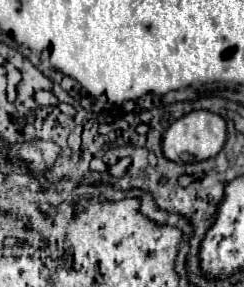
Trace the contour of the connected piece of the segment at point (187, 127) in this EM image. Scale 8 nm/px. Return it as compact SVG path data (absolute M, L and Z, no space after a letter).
M191 111L185 117L171 123L171 127L165 131L163 137L163 153L167 159L175 163L197 163L215 157L227 141L227 121L221 115L215 115L211 111Z

